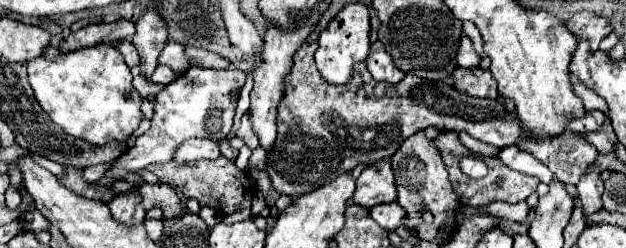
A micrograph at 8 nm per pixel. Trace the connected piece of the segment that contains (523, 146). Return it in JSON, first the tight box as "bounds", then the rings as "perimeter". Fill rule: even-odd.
{"bounds":[515,133,599,185],"perimeter":[[[573,133],[557,137],[549,143],[523,139],[517,141],[515,145],[521,151],[531,153],[541,163],[545,163],[561,183],[571,183],[571,185],[577,185],[579,179],[589,171],[589,167],[593,167],[595,159],[599,157],[593,145],[589,145],[583,137]]]}

